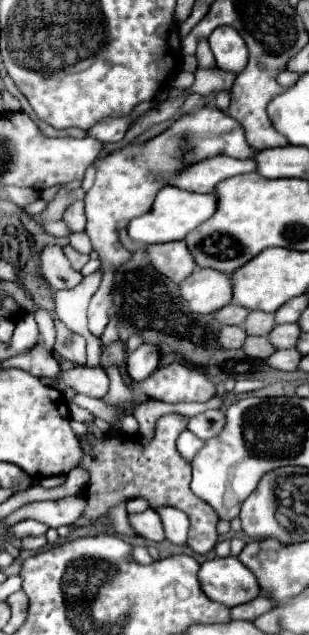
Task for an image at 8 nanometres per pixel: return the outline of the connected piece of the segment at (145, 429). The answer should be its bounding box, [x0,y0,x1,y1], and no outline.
[134,398,220,440]

